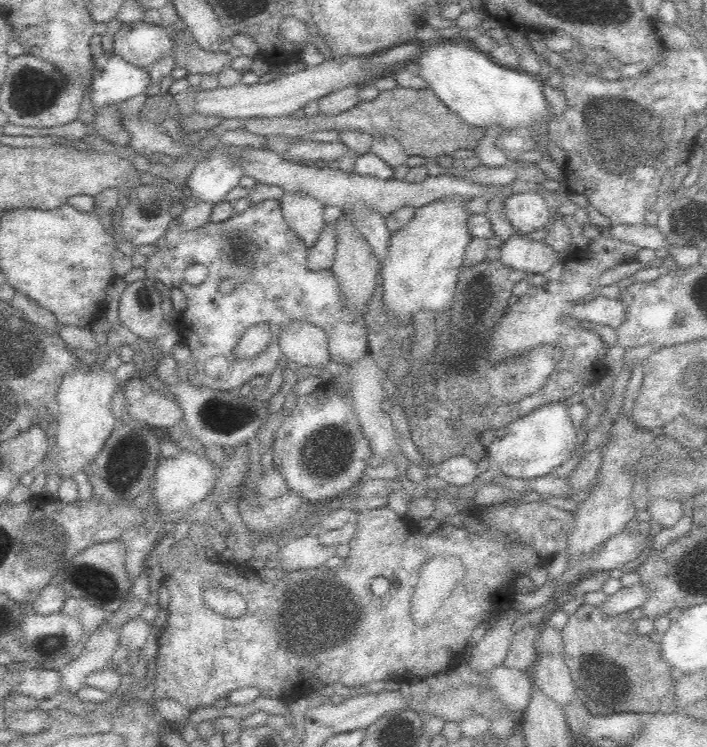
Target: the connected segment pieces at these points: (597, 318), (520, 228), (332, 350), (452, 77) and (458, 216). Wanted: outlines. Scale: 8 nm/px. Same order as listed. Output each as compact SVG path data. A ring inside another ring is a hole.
M598 295L592 302L574 305L571 316L582 323L604 324L615 331L624 322L626 313L626 307L620 299L613 300Z
M541 190L526 193L511 192L504 200L503 214L514 232L522 236L539 236L550 224L553 210L548 207L548 196Z
M268 199L258 204L248 204L243 212L236 213L233 218L223 222L208 222L194 230L183 230L177 220L170 222L168 230L154 242L154 252L148 256L144 268L146 280L159 280L168 288L184 291L187 306L184 311L174 317L173 325L180 334L182 343L191 351L187 362L178 364L176 377L180 381L190 382L194 386L211 388L216 391L236 392L243 384L260 374L271 374L282 360L279 336L284 324L292 321L312 323L326 331L327 348L331 361L344 367L351 366L368 352L368 331L364 319L354 313L354 309L346 303L341 294L337 278L331 271L315 272L307 268L309 250L304 242L288 227L283 218L279 199ZM202 264L208 268L208 276L199 286L191 286L184 279L188 266ZM232 278L236 288L230 294L218 292L218 280ZM266 322L270 327L270 345L255 358L236 359L234 348L240 337L250 326Z
M438 40L422 44L422 52L415 58L420 77L426 81L428 88L464 122L486 129L498 125L507 129L518 126L538 129L544 124L548 101L537 76L493 63L487 54L476 48Z
M440 199L440 202L430 202L426 206L416 209L414 217L401 230L391 234L388 256L381 264L379 275L382 278L383 300L398 319L410 317L420 309L432 311L438 316L442 312L449 314L455 300L460 270L463 268L465 252L473 240L468 231L468 218L471 216L466 210L464 199Z

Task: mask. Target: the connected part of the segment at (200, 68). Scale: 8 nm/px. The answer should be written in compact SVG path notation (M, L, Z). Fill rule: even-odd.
M188 32L176 33L174 41L174 59L176 65L184 67L188 74L216 76L223 68L230 67L234 52L216 52L204 50L191 39Z

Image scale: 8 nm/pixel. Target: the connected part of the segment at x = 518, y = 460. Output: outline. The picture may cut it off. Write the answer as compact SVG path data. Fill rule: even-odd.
M550 402L548 406L540 406L532 414L526 414L508 424L502 438L494 439L488 446L486 458L491 471L503 473L504 481L514 478L540 478L573 457L576 430L569 417L569 406L566 402Z

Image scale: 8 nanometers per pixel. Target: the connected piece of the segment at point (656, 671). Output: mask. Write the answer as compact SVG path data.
M584 602L568 617L566 626L561 628L562 637L562 658L570 669L573 682L575 699L584 703L584 707L594 716L605 716L619 713L651 713L651 714L673 714L677 710L675 698L675 680L670 675L670 665L660 655L660 643L650 640L649 635L642 636L636 631L636 620L632 620L628 612L617 615L608 615L602 611L600 605L585 604Z

